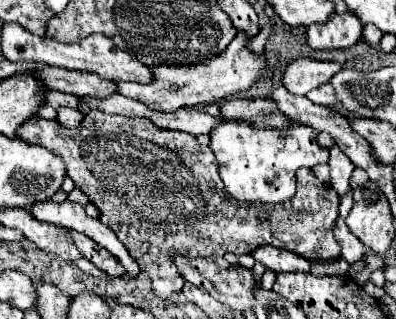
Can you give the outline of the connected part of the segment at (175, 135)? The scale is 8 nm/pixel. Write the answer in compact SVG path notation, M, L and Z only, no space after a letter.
M90 111L76 129L66 129L58 121L34 117L24 121L16 129L16 137L22 137L24 141L34 145L42 145L64 159L68 177L72 177L76 187L84 195L88 195L88 199L100 209L100 221L116 233L138 267L150 275L152 289L158 297L170 297L184 285L184 279L180 279L176 267L168 263L168 255L174 253L188 257L222 257L224 253L234 253L240 257L250 255L250 251L254 251L256 247L272 245L292 251L308 259L310 263L340 259L340 245L336 243L332 233L334 221L338 219L340 197L336 195L336 191L332 191L330 185L322 183L306 167L296 171L296 195L290 201L276 205L238 203L224 189L212 149L200 145L190 133L160 129L150 119Z

